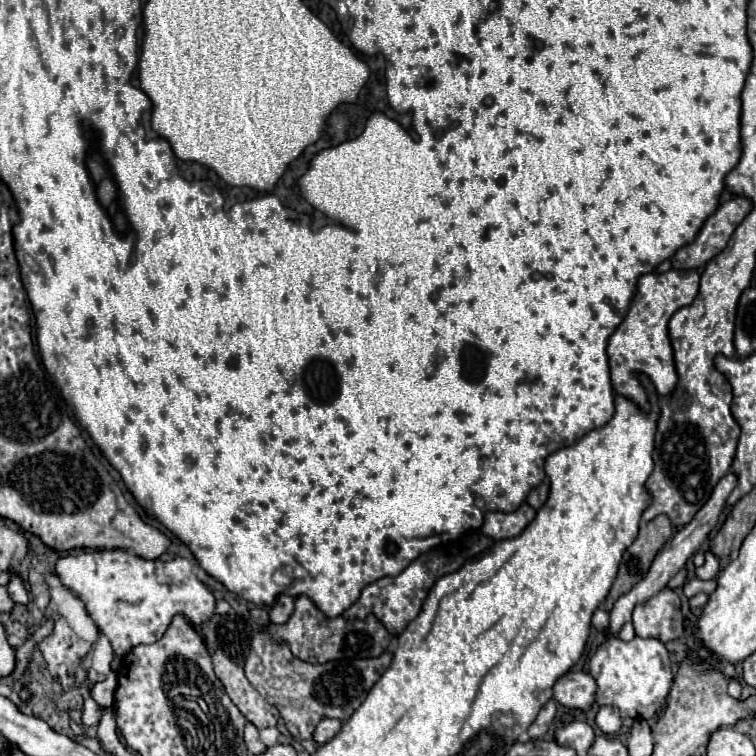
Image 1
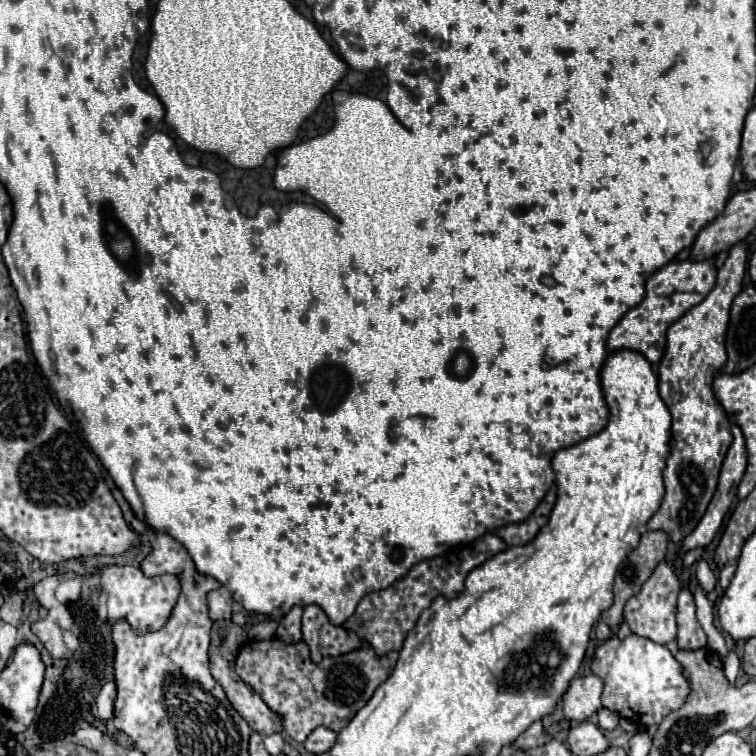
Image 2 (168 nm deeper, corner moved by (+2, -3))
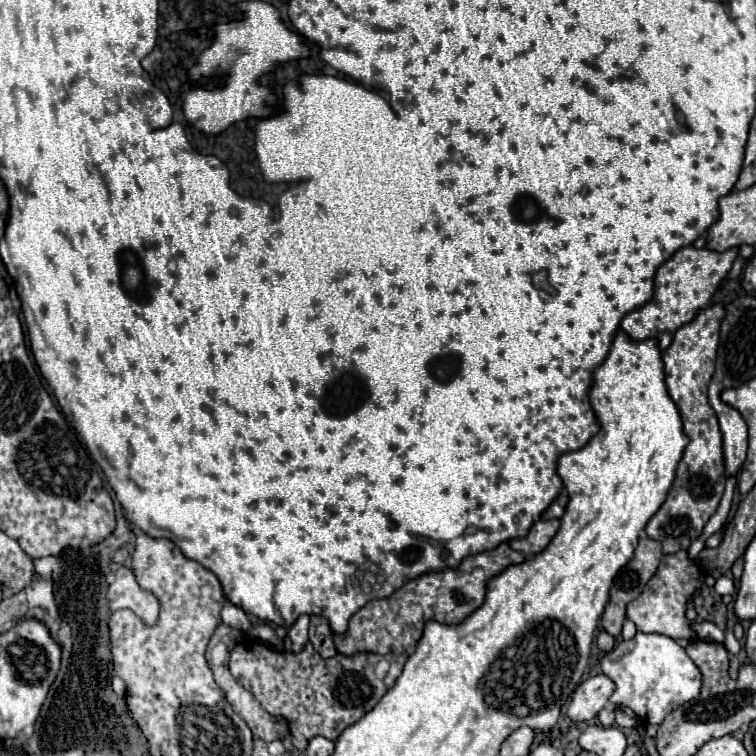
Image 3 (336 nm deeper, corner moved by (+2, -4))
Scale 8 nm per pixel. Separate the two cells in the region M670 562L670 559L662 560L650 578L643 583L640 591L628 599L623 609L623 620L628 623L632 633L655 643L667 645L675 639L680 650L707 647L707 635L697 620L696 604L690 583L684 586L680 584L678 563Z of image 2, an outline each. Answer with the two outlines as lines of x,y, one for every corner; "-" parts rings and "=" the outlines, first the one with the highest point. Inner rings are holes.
670,559
662,560
640,591
628,599
623,609
623,620
628,623
632,633
662,645
677,640
677,597
683,587
680,584
678,563
670,562
=
690,583
681,587
677,597
677,644
680,650
707,647
707,635
697,620
696,604

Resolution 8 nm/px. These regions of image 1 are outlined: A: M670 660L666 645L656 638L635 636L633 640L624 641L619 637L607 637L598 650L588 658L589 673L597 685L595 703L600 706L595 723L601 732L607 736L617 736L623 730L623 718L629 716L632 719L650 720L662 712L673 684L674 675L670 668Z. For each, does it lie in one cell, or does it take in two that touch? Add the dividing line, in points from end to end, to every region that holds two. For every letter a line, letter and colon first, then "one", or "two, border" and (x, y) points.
A: two, border (600, 707), (602, 705), (613, 705), (619, 711), (619, 715), (622, 718)

